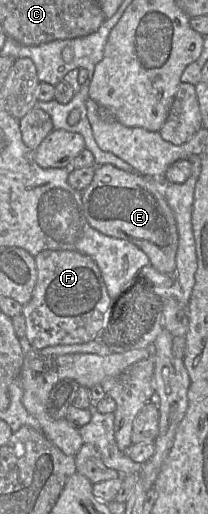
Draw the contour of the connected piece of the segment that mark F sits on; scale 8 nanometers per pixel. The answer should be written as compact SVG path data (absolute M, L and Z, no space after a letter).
M43 250L35 256L37 281L31 300L23 305L26 337L33 349L69 344L83 344L96 339L106 325L113 299L110 297L96 262L83 253L72 250Z

